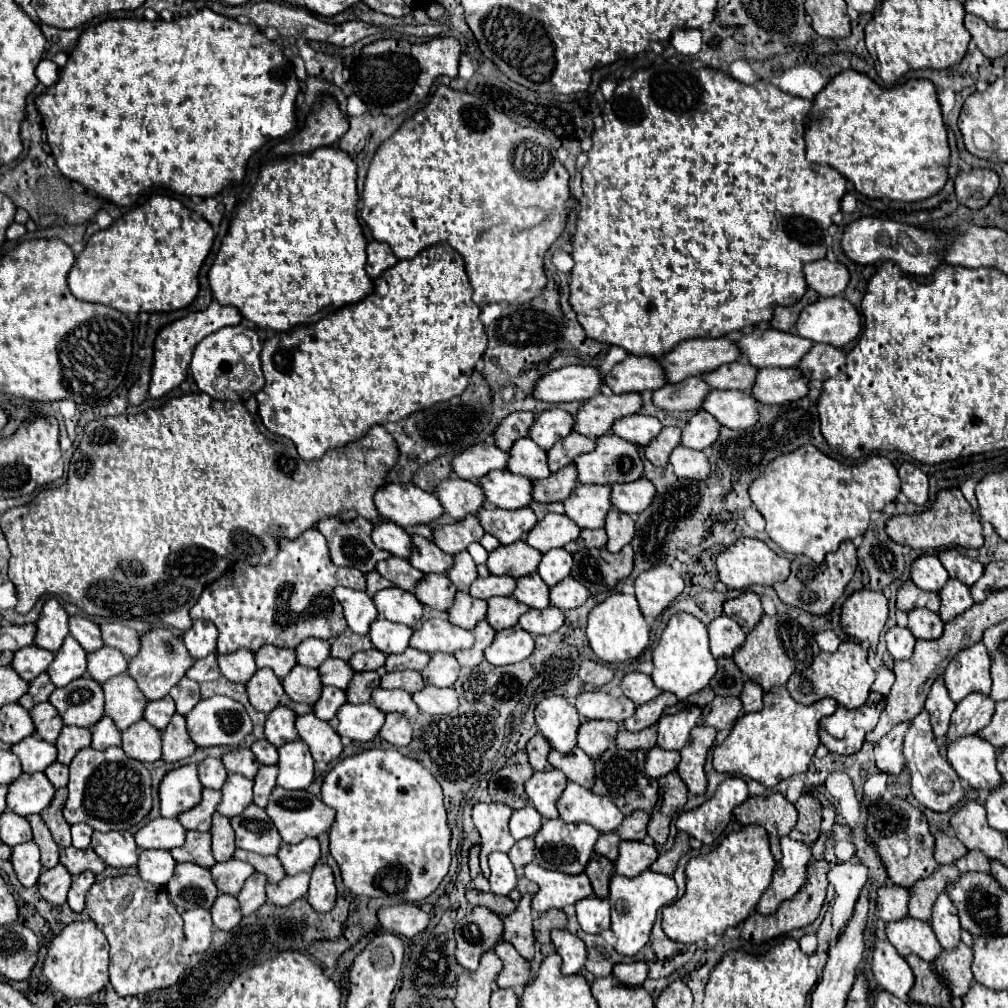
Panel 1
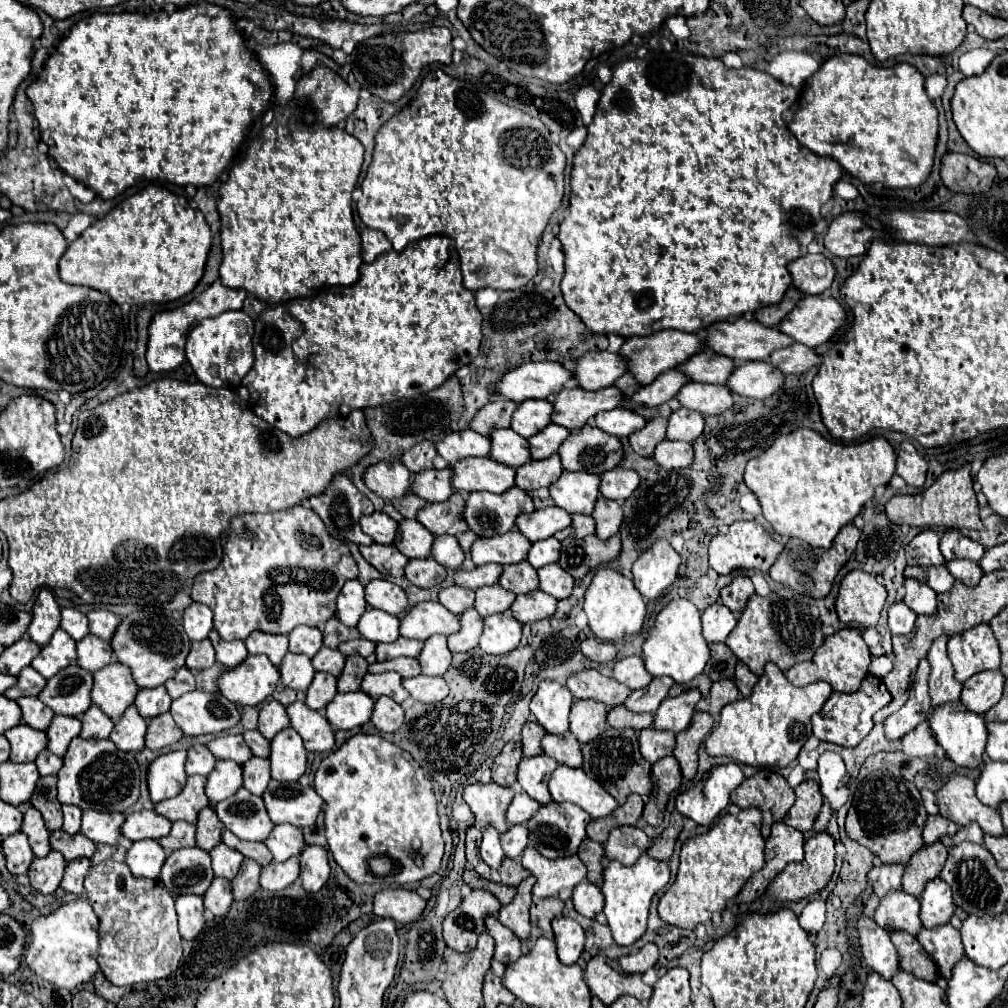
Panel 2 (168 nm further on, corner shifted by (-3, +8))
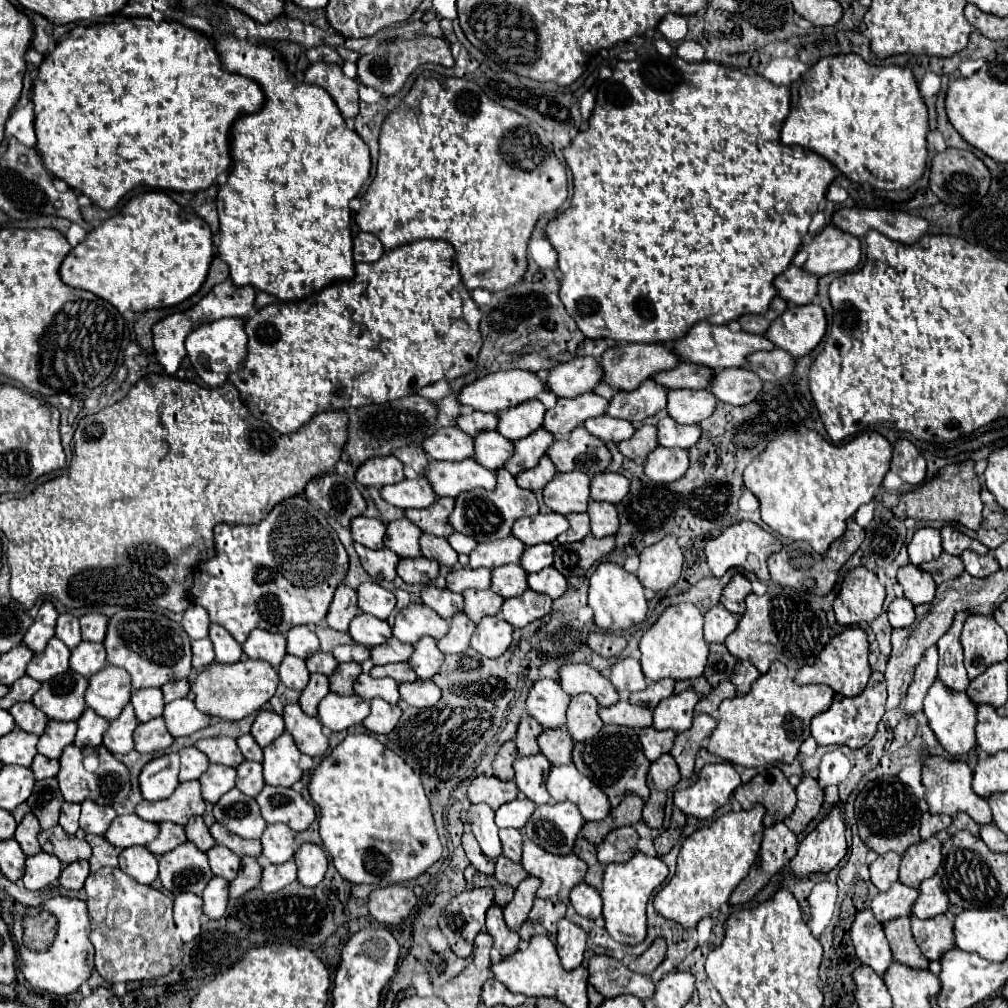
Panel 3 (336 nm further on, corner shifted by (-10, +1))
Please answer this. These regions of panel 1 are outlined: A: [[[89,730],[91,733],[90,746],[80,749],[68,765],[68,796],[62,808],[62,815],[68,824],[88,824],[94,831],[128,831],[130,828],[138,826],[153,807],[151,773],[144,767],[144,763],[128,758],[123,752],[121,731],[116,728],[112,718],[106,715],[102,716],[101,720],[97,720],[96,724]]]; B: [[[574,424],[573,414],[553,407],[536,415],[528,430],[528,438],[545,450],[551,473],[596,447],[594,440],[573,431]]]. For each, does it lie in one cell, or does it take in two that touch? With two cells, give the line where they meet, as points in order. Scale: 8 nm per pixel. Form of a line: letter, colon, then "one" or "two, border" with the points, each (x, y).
A: two, border (89, 746), (100, 750), (115, 745), (120, 747)
B: two, border (572, 430), (559, 439), (545, 451)

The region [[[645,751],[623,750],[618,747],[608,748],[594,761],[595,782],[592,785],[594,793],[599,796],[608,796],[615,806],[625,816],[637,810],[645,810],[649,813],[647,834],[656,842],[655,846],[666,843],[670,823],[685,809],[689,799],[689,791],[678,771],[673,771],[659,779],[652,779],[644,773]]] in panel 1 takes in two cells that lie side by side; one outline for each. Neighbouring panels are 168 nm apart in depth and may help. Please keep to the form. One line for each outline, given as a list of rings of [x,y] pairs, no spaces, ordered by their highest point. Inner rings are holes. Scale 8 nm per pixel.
[[[615,746],[608,748],[594,761],[595,782],[591,790],[599,796],[608,796],[612,799],[625,816],[637,810],[651,813],[659,802],[659,784],[657,779],[646,776],[644,765],[645,751],[643,750],[623,750]]]
[[[673,771],[657,779],[659,784],[659,802],[649,813],[647,834],[656,842],[655,846],[666,843],[670,823],[685,809],[689,799],[689,791],[678,771]]]

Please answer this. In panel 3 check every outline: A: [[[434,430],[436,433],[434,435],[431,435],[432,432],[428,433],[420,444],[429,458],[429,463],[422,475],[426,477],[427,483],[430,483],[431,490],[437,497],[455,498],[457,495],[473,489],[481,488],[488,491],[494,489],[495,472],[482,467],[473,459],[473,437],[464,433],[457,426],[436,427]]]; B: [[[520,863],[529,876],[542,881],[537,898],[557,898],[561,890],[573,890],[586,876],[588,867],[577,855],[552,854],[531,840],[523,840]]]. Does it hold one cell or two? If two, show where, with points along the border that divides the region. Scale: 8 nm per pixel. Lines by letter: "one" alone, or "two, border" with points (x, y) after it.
A: two, border (472, 458), (468, 457), (454, 461), (429, 460)
B: one

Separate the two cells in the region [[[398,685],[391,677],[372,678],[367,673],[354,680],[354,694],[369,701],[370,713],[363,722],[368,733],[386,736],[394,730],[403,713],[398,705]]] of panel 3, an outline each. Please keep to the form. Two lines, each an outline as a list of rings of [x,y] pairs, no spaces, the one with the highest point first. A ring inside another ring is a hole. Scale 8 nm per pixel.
[[[362,673],[354,680],[354,694],[364,701],[369,701],[374,697],[381,697],[391,704],[398,704],[400,700],[398,682],[391,677],[372,678],[370,674]]]
[[[381,697],[371,699],[369,706],[370,713],[365,717],[363,726],[371,734],[386,736],[394,730],[403,713],[398,704],[387,703]]]

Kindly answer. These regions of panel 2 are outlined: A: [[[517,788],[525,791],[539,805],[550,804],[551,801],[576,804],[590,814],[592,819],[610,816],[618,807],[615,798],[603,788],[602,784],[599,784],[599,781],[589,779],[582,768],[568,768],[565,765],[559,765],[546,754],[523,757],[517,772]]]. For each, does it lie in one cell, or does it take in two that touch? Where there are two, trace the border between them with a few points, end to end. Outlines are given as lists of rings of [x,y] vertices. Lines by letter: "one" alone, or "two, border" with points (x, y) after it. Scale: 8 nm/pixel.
A: two, border (559, 767), (552, 772), (547, 784), (552, 800)

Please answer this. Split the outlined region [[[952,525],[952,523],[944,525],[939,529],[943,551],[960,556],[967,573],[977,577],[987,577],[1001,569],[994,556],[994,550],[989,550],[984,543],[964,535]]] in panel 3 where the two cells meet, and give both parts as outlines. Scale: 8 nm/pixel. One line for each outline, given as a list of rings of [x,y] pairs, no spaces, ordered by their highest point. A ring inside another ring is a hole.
[[[953,524],[944,525],[940,530],[943,551],[947,551],[950,555],[959,556],[965,550],[971,549],[977,554],[986,555],[989,551],[984,543],[978,539],[972,539],[968,535],[964,535],[958,529],[955,529]]]
[[[967,549],[959,556],[963,561],[966,572],[973,576],[987,577],[1001,569],[994,556],[994,550],[989,550],[986,555],[981,555]]]

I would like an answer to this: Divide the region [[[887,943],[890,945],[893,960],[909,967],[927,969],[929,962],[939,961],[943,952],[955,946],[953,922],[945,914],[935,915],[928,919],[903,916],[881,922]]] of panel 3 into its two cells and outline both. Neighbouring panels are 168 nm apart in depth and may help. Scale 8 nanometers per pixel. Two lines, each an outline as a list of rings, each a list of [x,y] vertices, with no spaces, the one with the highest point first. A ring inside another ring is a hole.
[[[945,914],[928,919],[913,916],[911,930],[919,950],[929,962],[939,961],[943,952],[955,946],[953,922]]]
[[[911,916],[896,917],[881,922],[893,960],[909,967],[927,969],[929,960],[922,955],[911,930]]]

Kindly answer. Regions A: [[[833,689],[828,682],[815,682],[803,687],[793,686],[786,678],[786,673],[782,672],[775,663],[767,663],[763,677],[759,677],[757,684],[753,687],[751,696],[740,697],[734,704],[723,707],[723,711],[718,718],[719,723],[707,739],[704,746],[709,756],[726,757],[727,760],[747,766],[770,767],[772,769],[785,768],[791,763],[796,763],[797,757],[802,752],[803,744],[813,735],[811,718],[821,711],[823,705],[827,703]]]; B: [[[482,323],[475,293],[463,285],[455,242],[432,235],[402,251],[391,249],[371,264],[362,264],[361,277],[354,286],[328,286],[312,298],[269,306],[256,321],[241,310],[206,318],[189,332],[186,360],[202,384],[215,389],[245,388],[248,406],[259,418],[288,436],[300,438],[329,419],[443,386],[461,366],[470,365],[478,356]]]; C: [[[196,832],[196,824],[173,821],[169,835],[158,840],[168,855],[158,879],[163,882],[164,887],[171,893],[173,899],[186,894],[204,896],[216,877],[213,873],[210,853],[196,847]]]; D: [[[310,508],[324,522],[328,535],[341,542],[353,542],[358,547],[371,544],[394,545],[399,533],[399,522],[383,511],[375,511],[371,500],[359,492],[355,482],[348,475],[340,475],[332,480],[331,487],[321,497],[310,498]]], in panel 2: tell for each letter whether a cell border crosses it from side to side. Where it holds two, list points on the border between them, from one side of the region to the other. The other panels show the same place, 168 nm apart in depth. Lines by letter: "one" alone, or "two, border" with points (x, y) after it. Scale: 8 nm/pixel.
A: one
B: two, border (254, 320), (254, 332), (251, 336), (254, 361), (241, 380), (243, 387)
C: two, border (195, 847), (180, 847), (168, 855)
D: two, border (375, 511), (365, 515), (359, 521), (360, 528), (374, 542)

